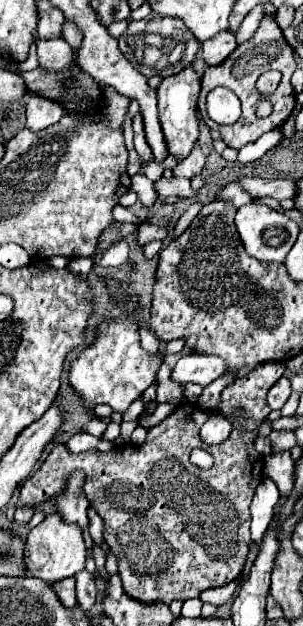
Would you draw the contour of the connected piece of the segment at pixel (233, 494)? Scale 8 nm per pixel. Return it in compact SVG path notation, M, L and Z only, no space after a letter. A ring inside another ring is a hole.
M284 361L258 365L252 373L228 385L222 391L222 401L211 412L193 403L180 405L168 419L148 431L142 445L122 445L108 453L86 451L76 455L64 443L56 443L42 467L20 487L18 505L38 507L50 497L58 497L66 489L68 477L74 471L84 471L86 481L82 489L90 507L104 521L104 541L118 559L118 575L132 599L144 603L186 601L206 589L230 583L240 575L246 561L250 547L250 503L262 481L262 455L254 449L256 429L270 413L266 393L285 371ZM236 407L246 411L248 433L234 429L230 441L206 445L200 439L202 423L212 413L220 413L230 421ZM194 447L214 457L212 469L200 471L190 465L188 455Z

